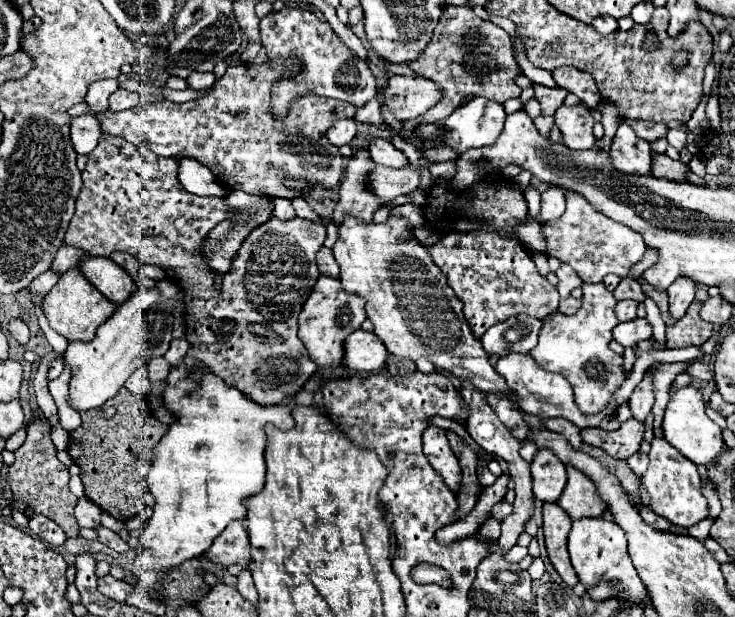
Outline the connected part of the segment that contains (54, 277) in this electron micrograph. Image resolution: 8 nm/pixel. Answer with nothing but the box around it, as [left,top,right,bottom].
[26,270,58,296]

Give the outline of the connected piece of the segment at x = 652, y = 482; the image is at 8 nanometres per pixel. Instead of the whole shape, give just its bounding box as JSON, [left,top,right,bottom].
[642,438,708,528]

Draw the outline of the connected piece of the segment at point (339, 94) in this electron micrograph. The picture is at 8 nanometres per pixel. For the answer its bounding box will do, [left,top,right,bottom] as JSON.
[260,6,376,120]

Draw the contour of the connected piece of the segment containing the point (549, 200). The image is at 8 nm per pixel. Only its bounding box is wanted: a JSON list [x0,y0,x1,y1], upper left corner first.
[540,186,564,222]

